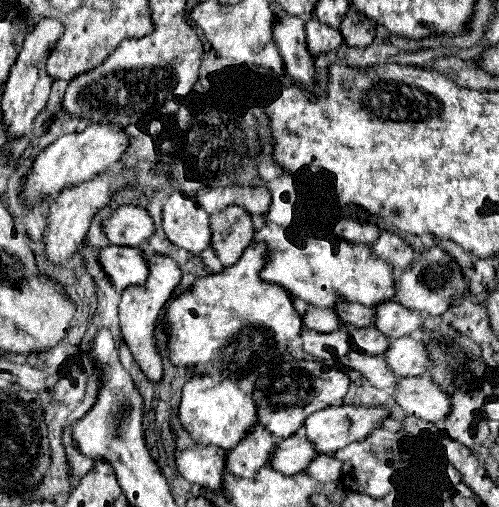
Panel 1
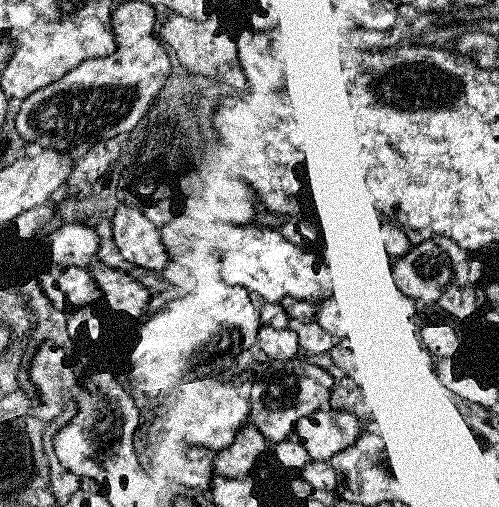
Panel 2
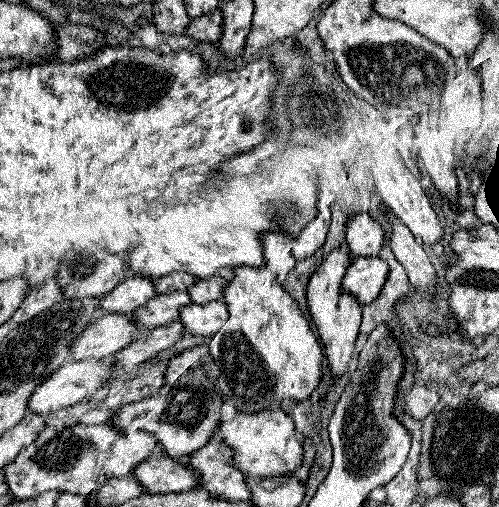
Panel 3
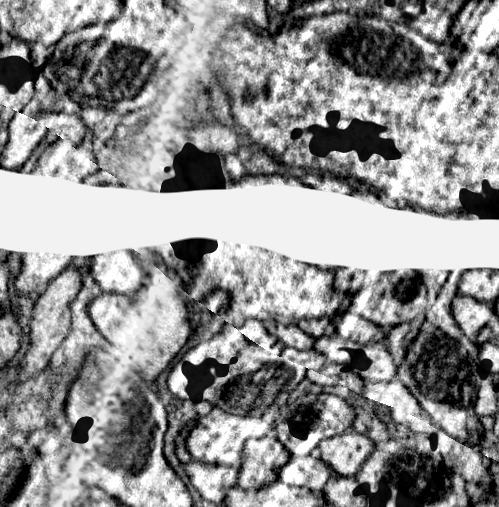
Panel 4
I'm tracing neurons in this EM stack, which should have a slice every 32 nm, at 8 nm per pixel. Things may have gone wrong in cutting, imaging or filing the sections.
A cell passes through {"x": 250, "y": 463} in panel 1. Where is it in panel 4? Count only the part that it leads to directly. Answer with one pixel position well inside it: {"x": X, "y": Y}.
{"x": 265, "y": 455}

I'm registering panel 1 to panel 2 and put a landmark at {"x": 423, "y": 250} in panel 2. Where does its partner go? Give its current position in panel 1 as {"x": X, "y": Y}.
{"x": 425, "y": 258}

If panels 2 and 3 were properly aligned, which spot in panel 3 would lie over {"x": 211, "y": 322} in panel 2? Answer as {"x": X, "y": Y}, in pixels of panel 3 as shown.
{"x": 255, "y": 335}

